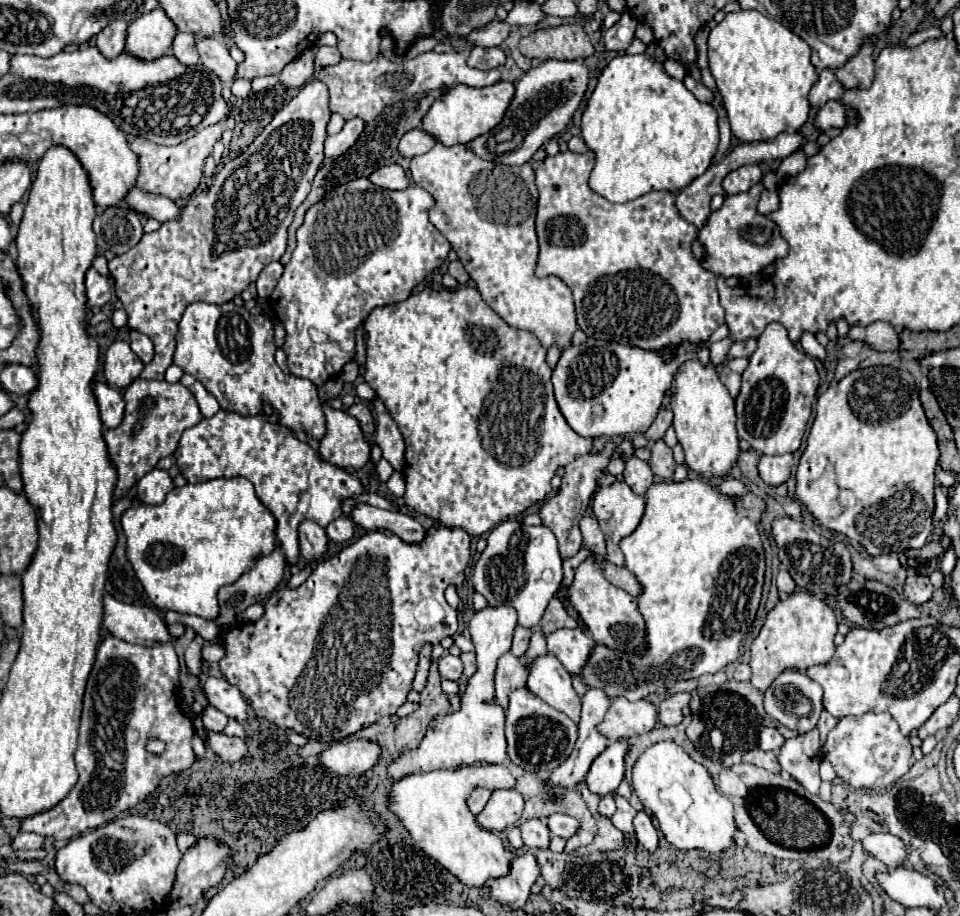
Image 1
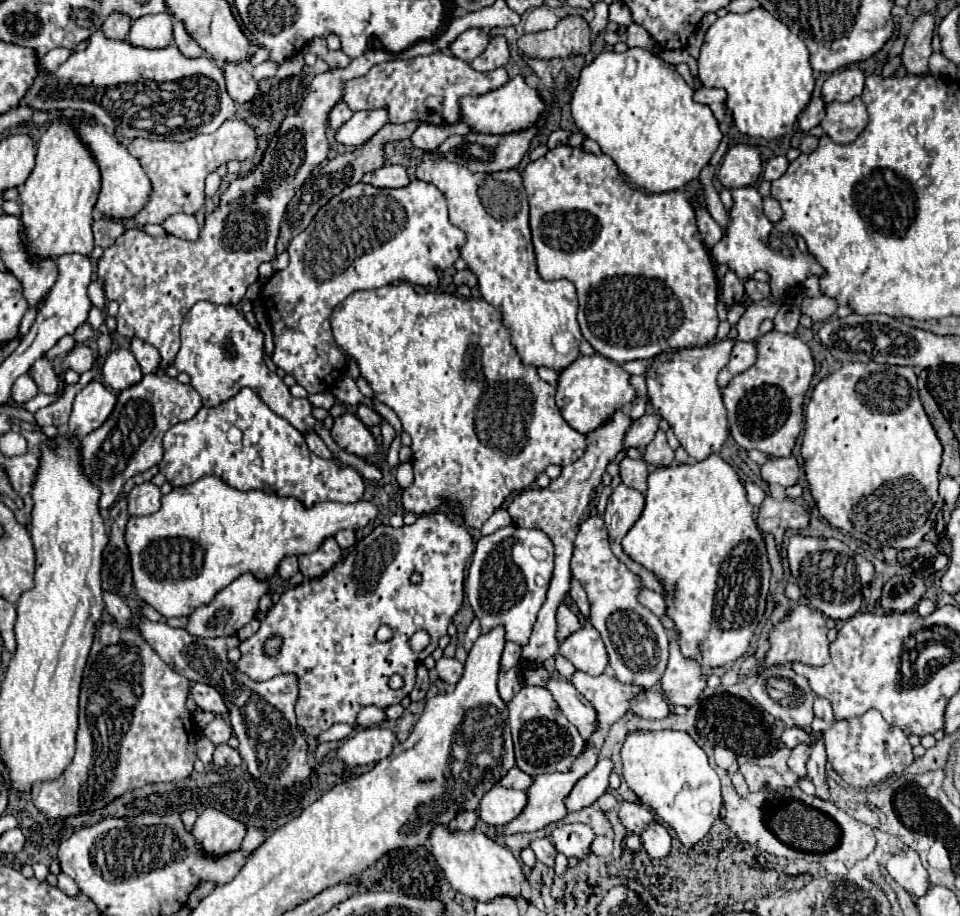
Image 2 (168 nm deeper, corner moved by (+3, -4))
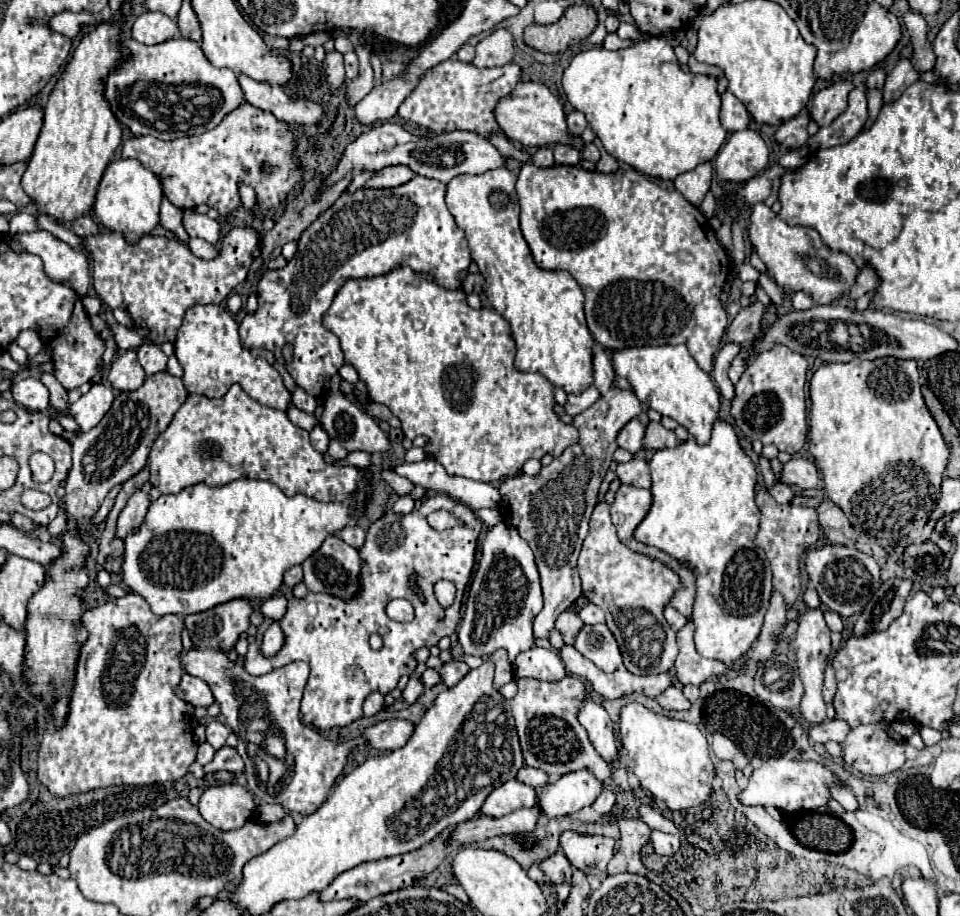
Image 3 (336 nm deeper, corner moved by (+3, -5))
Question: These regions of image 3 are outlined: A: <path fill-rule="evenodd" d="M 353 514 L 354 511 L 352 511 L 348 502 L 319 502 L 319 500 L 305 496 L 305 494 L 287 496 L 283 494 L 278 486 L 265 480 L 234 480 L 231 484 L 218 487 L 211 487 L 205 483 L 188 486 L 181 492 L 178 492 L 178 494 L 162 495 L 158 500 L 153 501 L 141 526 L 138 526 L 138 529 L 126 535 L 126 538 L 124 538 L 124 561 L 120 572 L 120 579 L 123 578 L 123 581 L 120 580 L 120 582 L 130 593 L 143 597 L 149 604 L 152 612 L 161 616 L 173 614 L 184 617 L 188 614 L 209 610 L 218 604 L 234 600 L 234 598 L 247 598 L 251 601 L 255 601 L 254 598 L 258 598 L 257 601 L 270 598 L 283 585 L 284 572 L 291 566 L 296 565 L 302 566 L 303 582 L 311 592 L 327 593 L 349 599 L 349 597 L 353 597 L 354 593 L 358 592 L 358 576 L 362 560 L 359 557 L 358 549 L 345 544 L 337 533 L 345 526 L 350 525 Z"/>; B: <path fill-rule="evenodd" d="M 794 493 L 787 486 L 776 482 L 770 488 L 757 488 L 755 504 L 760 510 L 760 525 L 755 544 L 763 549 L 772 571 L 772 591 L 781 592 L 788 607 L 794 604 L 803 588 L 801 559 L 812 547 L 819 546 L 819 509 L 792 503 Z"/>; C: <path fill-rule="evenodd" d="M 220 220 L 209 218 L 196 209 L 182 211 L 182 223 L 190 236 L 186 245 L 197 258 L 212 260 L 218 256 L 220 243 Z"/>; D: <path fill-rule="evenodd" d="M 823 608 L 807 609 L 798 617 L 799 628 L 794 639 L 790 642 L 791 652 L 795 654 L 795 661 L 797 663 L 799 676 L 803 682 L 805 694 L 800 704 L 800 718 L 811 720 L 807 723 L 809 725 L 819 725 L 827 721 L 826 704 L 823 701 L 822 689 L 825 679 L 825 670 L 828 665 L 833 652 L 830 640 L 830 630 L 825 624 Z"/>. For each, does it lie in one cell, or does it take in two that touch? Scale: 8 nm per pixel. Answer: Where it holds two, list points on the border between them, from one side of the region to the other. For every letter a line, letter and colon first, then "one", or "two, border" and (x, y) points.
A: two, border (336, 534), (330, 535), (299, 564)
B: two, border (766, 488), (766, 491), (777, 502), (791, 503)
C: two, border (190, 237), (201, 237), (216, 245)
D: one

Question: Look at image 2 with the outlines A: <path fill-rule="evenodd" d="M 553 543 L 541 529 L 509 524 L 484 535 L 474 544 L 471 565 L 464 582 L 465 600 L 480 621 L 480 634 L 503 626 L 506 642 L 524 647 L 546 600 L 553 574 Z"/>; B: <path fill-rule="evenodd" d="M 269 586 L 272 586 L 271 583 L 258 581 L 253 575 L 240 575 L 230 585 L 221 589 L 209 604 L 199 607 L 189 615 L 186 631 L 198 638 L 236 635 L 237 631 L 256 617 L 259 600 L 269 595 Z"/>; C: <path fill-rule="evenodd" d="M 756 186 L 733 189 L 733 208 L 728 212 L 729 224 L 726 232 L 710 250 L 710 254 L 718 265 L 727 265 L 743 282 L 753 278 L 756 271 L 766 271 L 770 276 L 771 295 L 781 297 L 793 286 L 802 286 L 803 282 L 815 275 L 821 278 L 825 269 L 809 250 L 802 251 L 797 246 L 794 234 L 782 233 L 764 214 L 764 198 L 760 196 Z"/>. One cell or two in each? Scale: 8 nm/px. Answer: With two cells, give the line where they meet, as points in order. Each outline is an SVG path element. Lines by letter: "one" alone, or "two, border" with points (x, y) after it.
A: one
B: one
C: one

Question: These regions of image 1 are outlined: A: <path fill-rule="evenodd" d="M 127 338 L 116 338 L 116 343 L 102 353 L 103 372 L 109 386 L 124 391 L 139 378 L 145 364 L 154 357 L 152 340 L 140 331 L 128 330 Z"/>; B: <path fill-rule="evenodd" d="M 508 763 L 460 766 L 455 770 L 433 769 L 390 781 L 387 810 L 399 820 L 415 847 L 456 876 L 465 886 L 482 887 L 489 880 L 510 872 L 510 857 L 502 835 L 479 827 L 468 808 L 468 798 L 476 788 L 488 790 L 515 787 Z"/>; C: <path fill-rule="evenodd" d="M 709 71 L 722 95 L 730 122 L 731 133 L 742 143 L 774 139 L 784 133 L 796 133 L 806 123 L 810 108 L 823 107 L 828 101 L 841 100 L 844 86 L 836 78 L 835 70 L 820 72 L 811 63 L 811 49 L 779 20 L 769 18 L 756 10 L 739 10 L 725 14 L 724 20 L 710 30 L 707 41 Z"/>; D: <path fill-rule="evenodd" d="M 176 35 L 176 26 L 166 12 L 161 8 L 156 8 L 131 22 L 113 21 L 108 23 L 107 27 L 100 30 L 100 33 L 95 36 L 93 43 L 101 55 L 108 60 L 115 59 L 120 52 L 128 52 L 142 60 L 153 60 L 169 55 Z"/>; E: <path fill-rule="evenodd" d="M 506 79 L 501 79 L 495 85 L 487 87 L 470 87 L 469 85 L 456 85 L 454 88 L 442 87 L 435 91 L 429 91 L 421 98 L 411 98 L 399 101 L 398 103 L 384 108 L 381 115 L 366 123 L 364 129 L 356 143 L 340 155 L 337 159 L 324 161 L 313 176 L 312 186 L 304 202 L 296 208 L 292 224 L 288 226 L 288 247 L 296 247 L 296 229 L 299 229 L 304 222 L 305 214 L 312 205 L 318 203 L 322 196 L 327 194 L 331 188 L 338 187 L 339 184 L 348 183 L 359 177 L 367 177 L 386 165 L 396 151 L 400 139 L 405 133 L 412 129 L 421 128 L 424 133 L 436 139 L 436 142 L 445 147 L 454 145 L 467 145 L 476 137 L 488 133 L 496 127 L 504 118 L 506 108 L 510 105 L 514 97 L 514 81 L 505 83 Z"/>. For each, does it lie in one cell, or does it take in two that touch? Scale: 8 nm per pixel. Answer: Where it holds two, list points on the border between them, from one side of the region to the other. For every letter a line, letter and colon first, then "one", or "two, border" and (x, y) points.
A: two, border (127, 337), (131, 350), (145, 363)
B: one
C: two, border (819, 72), (807, 97), (811, 105)
D: two, border (129, 22), (124, 42), (125, 51)
E: two, border (449, 89), (429, 107), (427, 113), (420, 121), (421, 127)

